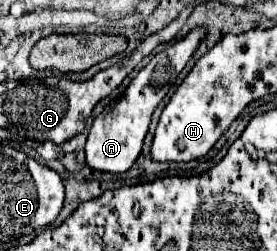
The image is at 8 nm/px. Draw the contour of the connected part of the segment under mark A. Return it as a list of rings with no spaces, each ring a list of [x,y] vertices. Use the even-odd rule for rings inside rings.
[[[196,26],[182,40],[168,44],[136,74],[136,78],[126,88],[124,96],[118,102],[104,108],[104,112],[94,120],[86,140],[86,162],[90,168],[118,174],[118,172],[126,172],[136,162],[136,158],[142,152],[144,138],[148,134],[152,112],[168,94],[172,82],[184,70],[184,66],[188,64],[188,60],[192,58],[192,54],[196,52],[196,48],[204,38],[206,38],[206,28]]]

